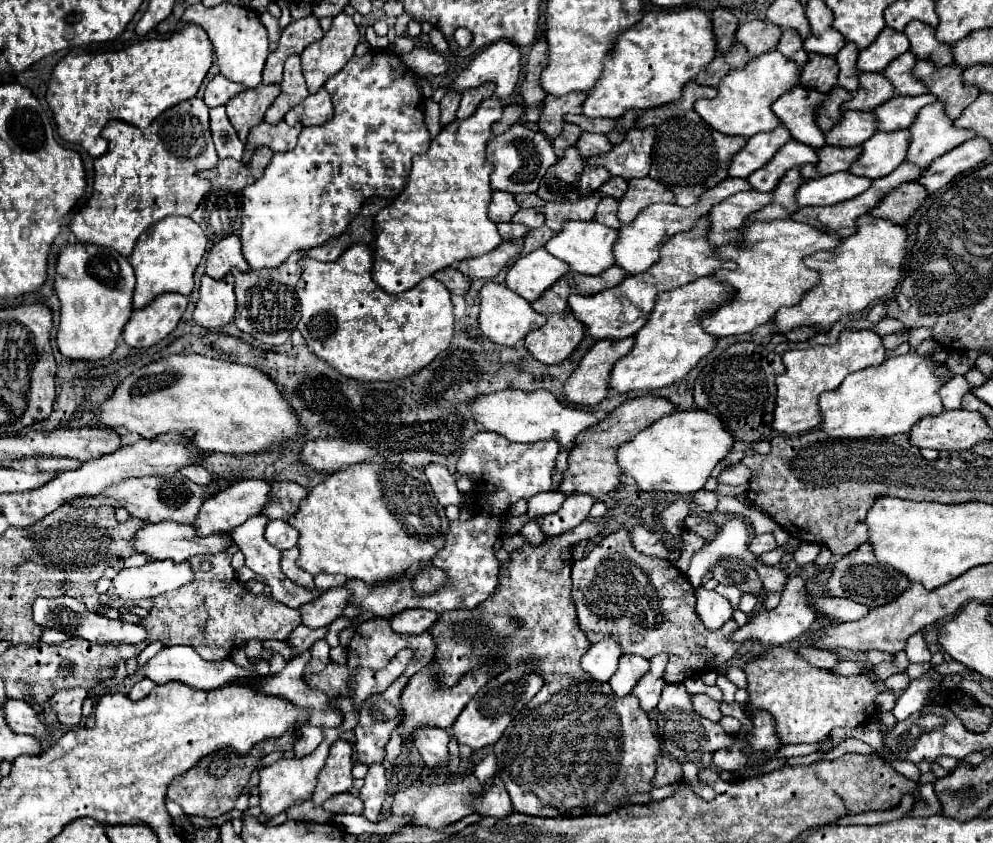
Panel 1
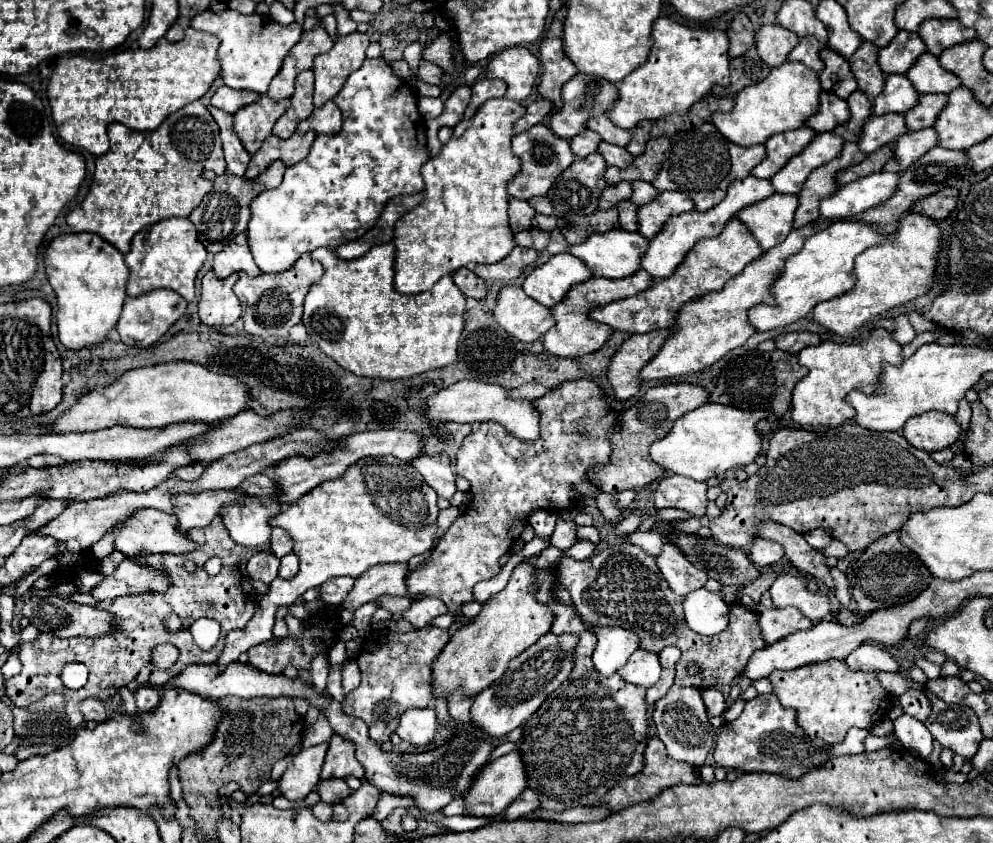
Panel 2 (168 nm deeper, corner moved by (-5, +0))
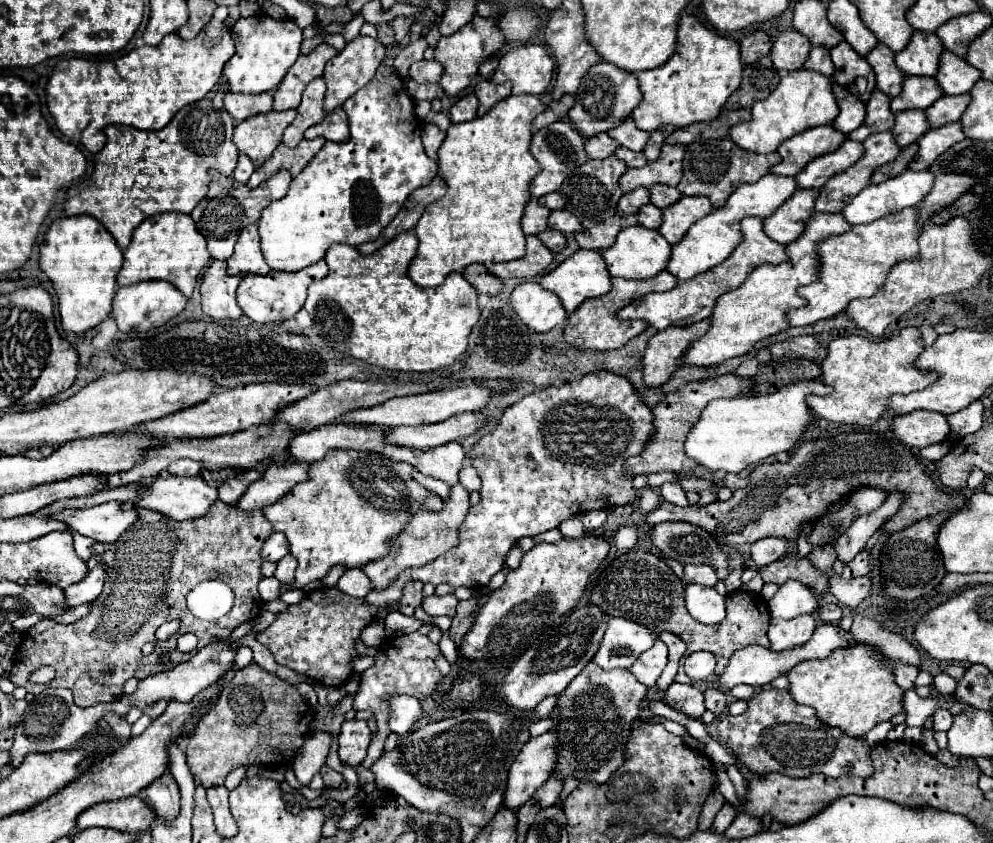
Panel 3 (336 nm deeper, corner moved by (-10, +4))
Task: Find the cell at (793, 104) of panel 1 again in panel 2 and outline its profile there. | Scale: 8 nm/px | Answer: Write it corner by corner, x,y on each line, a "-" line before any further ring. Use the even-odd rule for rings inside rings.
832,92
820,94
820,110
814,114
806,126
810,126
816,132
832,132
840,122
848,122
848,104
846,100
838,98

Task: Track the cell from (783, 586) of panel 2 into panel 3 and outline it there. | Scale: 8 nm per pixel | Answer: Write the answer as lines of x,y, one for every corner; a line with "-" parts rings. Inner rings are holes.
789,580
779,586
777,594
767,602
773,618
793,618
799,614
813,614
819,608
815,592
797,582

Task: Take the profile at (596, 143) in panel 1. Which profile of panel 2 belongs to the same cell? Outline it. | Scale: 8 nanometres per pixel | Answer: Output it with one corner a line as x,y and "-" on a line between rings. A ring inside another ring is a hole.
600,142
598,152
604,156
604,160
606,160
610,166
618,166
618,168
628,166
628,164
632,164
632,160
634,160
634,158
628,154
626,148
620,148
620,146
614,146
614,144
608,144
608,142

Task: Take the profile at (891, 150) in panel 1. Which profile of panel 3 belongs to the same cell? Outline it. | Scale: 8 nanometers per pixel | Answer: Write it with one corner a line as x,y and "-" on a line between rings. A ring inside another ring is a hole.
949,122
945,126
939,126
939,128
931,128
927,130
919,140
919,152
917,156
911,160
909,168
911,170
927,170
931,166
931,162
943,154
943,150
947,150
949,146
953,146
955,142
963,140
965,134
961,130
961,124
959,122

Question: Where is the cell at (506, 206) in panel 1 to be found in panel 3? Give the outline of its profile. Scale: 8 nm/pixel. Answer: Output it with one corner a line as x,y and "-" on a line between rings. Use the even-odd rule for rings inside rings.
529,200
521,220
521,228
525,230
525,234
539,234
547,228
547,216
549,208
541,206
537,200

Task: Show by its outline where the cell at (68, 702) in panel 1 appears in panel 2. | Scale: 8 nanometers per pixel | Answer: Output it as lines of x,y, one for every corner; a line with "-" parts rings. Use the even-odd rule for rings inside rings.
86,698
86,702
82,702
82,712
84,712
84,718
86,720
94,720
94,722
104,722
108,720
108,710
104,708
104,704
100,700
94,700
94,698

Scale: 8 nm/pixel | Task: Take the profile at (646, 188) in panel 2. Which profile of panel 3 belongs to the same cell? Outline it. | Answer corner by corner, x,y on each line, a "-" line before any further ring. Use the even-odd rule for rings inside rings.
657,184
657,186
651,186
651,188
649,188
649,200
651,200
651,204
655,204
657,208
663,208
663,206
673,204
679,196
681,196
681,194
679,194
673,186

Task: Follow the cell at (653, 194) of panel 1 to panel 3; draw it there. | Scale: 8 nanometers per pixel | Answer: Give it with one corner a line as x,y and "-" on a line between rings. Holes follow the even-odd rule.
681,196
673,206
663,208
663,222
659,226
659,234
669,242
679,242
689,226
703,218
703,214
709,214
713,210
711,202
705,196

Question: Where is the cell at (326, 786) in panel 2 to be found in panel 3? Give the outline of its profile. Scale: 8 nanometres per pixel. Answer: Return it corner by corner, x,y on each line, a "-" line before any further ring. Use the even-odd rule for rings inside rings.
327,766
321,768
321,776
323,776
323,782
327,788
339,788
343,784
343,774
339,774

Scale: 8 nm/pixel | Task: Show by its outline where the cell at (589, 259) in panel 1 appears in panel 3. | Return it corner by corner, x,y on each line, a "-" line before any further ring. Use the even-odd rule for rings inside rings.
631,226
631,228
623,228
617,234
615,244
609,246
607,250
601,250
601,256
603,256
611,276
651,278
651,276
659,274
661,270
665,270
667,260
669,260
669,250
671,250
671,244
665,242
665,238
661,238
661,234
657,234
657,230
649,230
643,226

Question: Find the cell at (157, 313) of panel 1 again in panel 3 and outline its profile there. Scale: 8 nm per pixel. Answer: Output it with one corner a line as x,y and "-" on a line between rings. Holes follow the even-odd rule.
151,280
151,282
139,282
133,286
119,288
113,298
113,318
121,332
131,330
155,330
163,324
167,324
171,318
179,316
187,304
187,298
169,282
165,280

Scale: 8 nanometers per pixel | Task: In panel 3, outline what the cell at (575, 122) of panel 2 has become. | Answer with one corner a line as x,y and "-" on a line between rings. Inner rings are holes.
601,62
581,78
579,92
575,94
575,106
569,110
569,120
581,136
591,138
593,134
607,132
611,130
611,126
617,126
617,122
627,118
639,102
641,102
641,92
635,74
629,74
613,64

